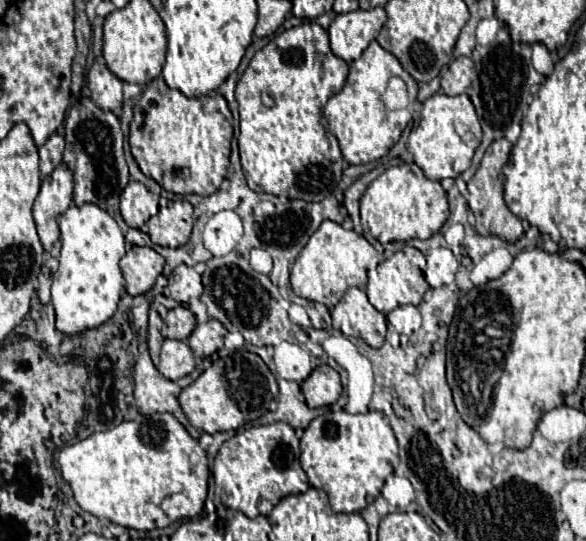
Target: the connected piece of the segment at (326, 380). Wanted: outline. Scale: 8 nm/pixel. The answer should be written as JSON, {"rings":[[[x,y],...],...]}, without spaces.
{"rings":[[[327,364],[317,366],[311,372],[311,376],[301,384],[301,392],[309,408],[321,408],[321,406],[335,404],[341,394],[341,380],[339,380],[337,370],[333,370]]]}

